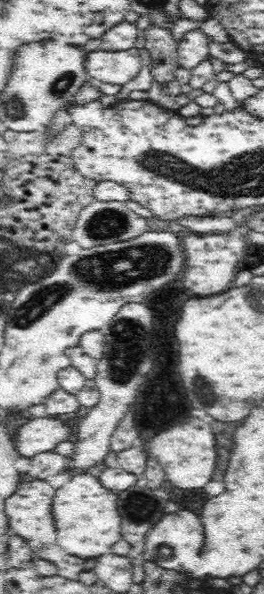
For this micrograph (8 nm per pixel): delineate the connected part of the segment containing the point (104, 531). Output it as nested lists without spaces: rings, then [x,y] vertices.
[[[87,472],[72,477],[52,495],[52,519],[56,527],[56,545],[68,554],[90,559],[109,553],[110,546],[120,539],[120,520],[114,502],[114,492],[100,486]]]

